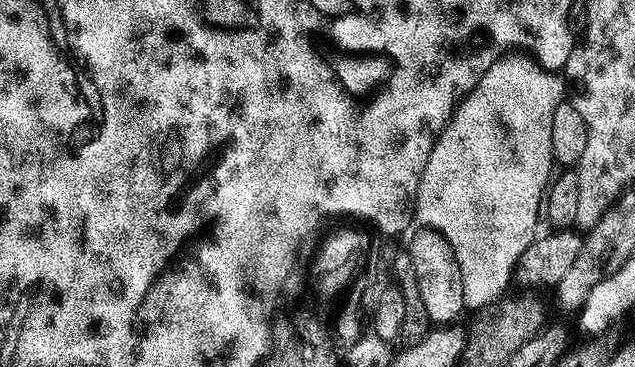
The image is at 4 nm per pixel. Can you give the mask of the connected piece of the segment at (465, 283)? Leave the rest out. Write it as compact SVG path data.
M509 52L486 68L478 84L456 105L446 128L436 137L418 184L414 218L421 227L446 236L450 248L454 248L462 272L462 296L469 311L479 312L505 297L504 289L508 280L513 279L516 262L534 240L532 229L536 221L541 221L542 203L554 171L550 148L554 108L565 98L566 82L557 71L541 66L527 53Z

